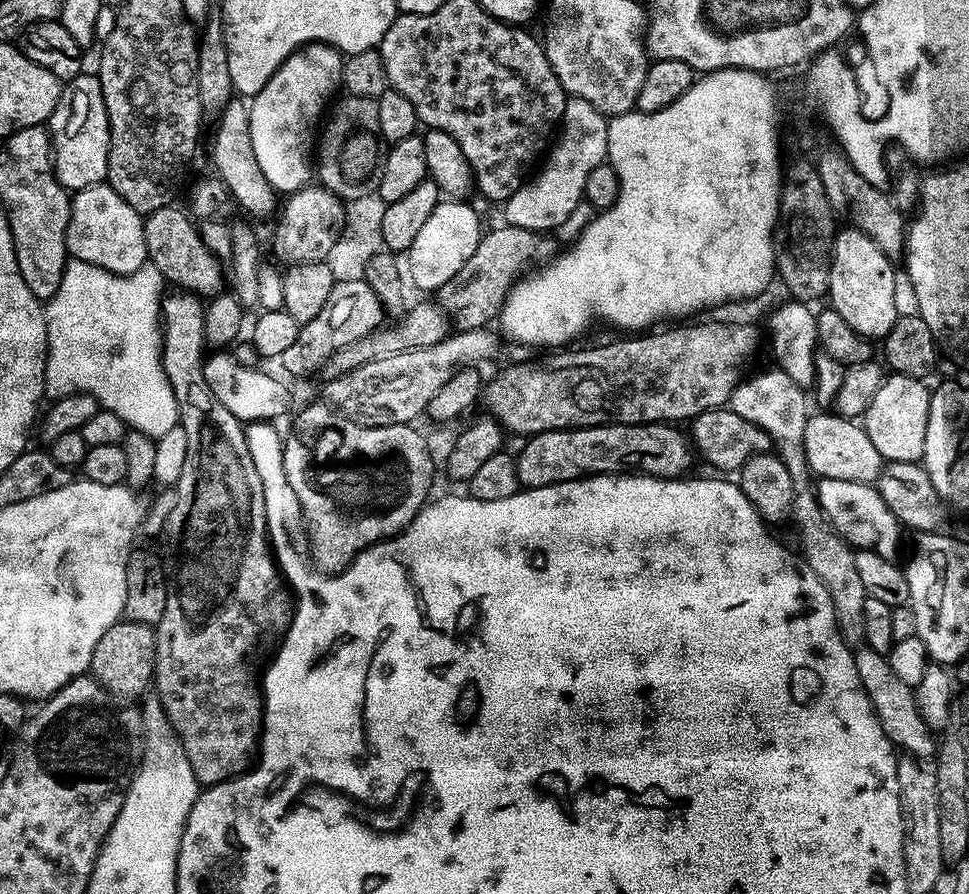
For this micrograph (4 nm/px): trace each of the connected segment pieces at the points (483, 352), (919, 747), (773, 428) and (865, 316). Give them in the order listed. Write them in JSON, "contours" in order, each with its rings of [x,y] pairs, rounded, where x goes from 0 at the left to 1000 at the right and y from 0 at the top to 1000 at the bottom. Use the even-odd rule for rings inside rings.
{"contours":[[[[503,366],[490,367],[484,371],[471,369],[456,383],[440,387],[440,391],[423,391],[419,396],[407,396],[407,400],[390,400],[390,405],[378,405],[378,409],[369,409],[369,414],[361,414],[348,425],[337,426],[333,431],[333,446],[347,460],[354,461],[372,474],[425,474],[428,465],[439,464],[441,452],[464,426],[469,417],[484,409],[495,409],[498,403],[504,403],[511,396],[517,377],[511,370],[504,370],[508,369]]],[[[892,723],[882,730],[882,735],[890,767],[898,781],[906,808],[922,838],[949,852],[954,852],[957,846],[959,849],[968,836],[968,828],[963,814],[956,808],[956,803],[951,803],[943,771],[935,767],[935,763],[931,763],[931,758],[927,758],[927,754],[921,748],[913,730],[904,729],[903,726]]],[[[798,409],[794,416],[784,416],[773,425],[765,424],[751,446],[750,455],[754,456],[757,463],[770,468],[770,472],[778,472],[778,477],[791,481],[791,485],[797,491],[800,509],[804,510],[811,526],[815,526],[815,535],[819,535],[821,549],[819,582],[820,585],[826,585],[826,595],[830,598],[828,621],[840,638],[840,642],[844,642],[848,655],[852,655],[857,673],[861,673],[867,710],[876,721],[888,723],[894,717],[894,696],[890,691],[890,678],[894,678],[896,668],[894,655],[890,655],[885,648],[884,614],[876,609],[875,603],[854,582],[853,574],[846,568],[846,560],[842,558],[839,538],[834,538],[836,525],[830,502],[830,487],[836,457],[830,443],[831,435],[822,432],[804,411]]],[[[871,253],[859,268],[859,296],[854,303],[853,334],[857,342],[885,374],[897,378],[911,378],[923,365],[927,352],[925,346],[925,304],[922,292],[917,291],[906,275],[890,257]]]]}

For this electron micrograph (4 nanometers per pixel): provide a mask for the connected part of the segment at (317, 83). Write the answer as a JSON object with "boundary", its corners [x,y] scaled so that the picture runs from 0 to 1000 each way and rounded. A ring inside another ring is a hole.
{"boundary":[[[314,49],[307,58],[299,60],[299,65],[295,65],[295,69],[287,74],[279,92],[275,92],[275,96],[270,96],[270,101],[266,101],[266,105],[259,109],[256,116],[258,159],[262,159],[262,177],[266,177],[266,187],[275,197],[275,204],[279,204],[282,215],[300,217],[309,210],[319,209],[321,201],[318,200],[321,197],[323,200],[324,197],[324,162],[328,157],[328,144],[341,113],[348,106],[346,103],[352,102],[351,88],[355,69],[356,64],[348,54],[338,49]]]}

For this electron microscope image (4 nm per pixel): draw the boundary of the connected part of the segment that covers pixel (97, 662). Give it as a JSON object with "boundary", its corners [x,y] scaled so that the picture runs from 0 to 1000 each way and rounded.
{"boundary":[[[127,691],[114,700],[97,727],[94,751],[103,764],[110,766],[125,781],[140,781],[136,779],[147,777],[153,768],[156,771],[161,760],[160,701]]]}

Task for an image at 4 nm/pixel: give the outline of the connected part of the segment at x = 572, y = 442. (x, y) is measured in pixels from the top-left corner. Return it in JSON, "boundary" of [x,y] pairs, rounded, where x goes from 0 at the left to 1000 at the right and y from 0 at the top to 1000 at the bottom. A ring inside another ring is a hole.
{"boundary":[[[693,472],[683,474],[618,474],[608,479],[577,479],[555,483],[540,493],[541,502],[533,510],[535,535],[541,546],[558,546],[585,537],[601,537],[604,532],[648,530],[655,526],[666,532],[702,535],[716,515],[716,498],[709,487],[701,483]]]}

